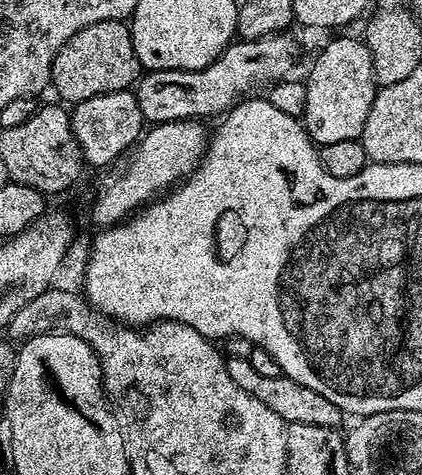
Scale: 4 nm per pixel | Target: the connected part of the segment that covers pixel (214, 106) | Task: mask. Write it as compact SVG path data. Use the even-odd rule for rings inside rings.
M290 34L265 36L259 40L235 39L208 66L200 70L147 71L133 89L140 114L147 125L173 120L221 117L257 88L269 89L277 80L287 79L298 60L298 44ZM146 76L146 77L145 77Z

